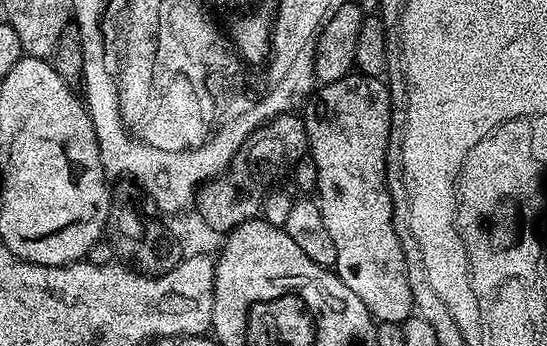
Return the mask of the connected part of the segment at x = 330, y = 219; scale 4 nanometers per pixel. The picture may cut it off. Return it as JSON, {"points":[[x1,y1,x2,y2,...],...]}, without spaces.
{"points":[[349,74,338,78,338,82,330,82,329,84,320,84,319,87,311,93,310,99,303,105,302,119,306,126,306,134,308,135,308,152,317,166,317,184,316,192,318,193,318,203,320,205,320,213,322,214,322,222,326,222,326,234,330,234,330,242,334,242,334,250,336,251,336,262,334,271,342,282,346,282,346,286,350,286,350,290,354,290,354,294,358,294,358,298,362,298,362,306,366,306,366,310,370,310,372,319,380,324,398,324,403,325,404,319,409,315,413,315,412,299,410,298,410,282,406,282,406,258,402,254,402,246,398,242,398,236,394,234,394,225,392,225,392,204,391,194,388,189,387,178,387,142,390,138,390,126,392,124,392,93,389,85,384,85,383,79,374,76,361,76,359,74]]}

